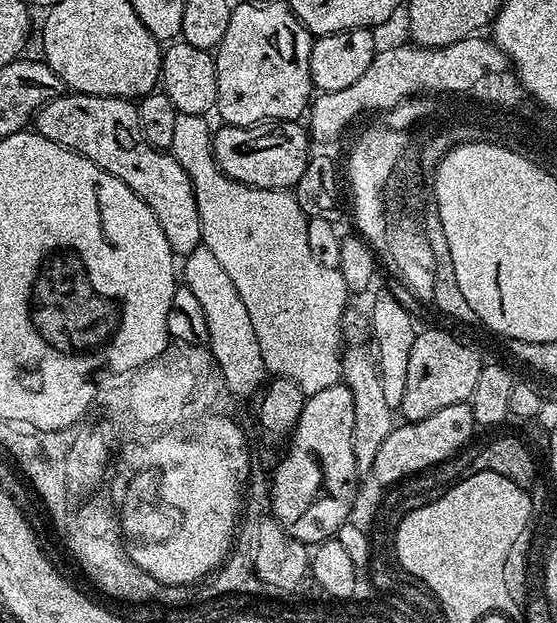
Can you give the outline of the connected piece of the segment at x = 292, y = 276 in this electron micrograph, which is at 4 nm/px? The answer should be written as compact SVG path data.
M177 114L173 128L173 141L169 151L175 160L189 173L193 193L197 197L197 213L203 226L202 246L217 257L217 262L229 273L229 281L241 293L253 333L257 333L257 345L261 345L261 357L272 376L293 381L303 390L304 396L321 393L329 385L340 382L343 373L343 310L347 307L349 292L342 273L323 267L309 249L307 221L299 202L290 190L270 191L250 187L230 179L217 165L211 148L213 127L201 115Z

